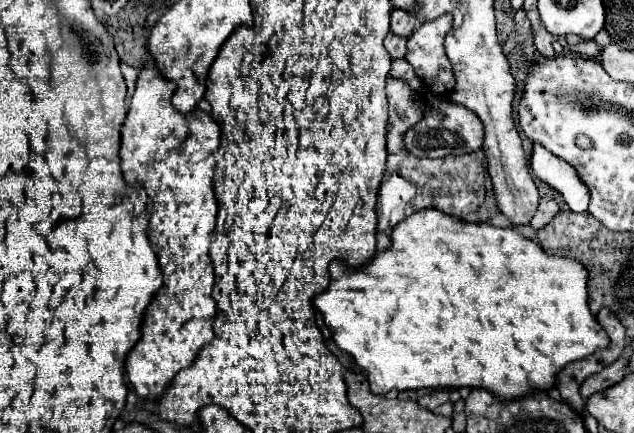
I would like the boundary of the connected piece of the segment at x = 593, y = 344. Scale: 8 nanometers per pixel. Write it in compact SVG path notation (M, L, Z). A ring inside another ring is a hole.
M434 208L420 210L400 222L392 232L392 246L372 258L368 266L362 268L348 268L342 262L330 264L332 282L330 288L316 298L316 308L324 314L324 322L332 332L334 342L340 350L348 352L358 366L366 372L370 392L386 394L388 390L418 390L418 388L486 388L500 396L500 400L520 400L524 394L534 392L550 392L558 386L558 372L568 366L570 362L584 360L592 356L598 348L608 348L610 338L606 336L604 328L598 324L598 318L588 308L588 290L586 280L588 272L582 264L574 260L566 260L562 256L550 256L542 250L540 244L534 240L518 234L514 228L494 228L490 224L476 224L476 222L462 222L454 216L446 216Z

